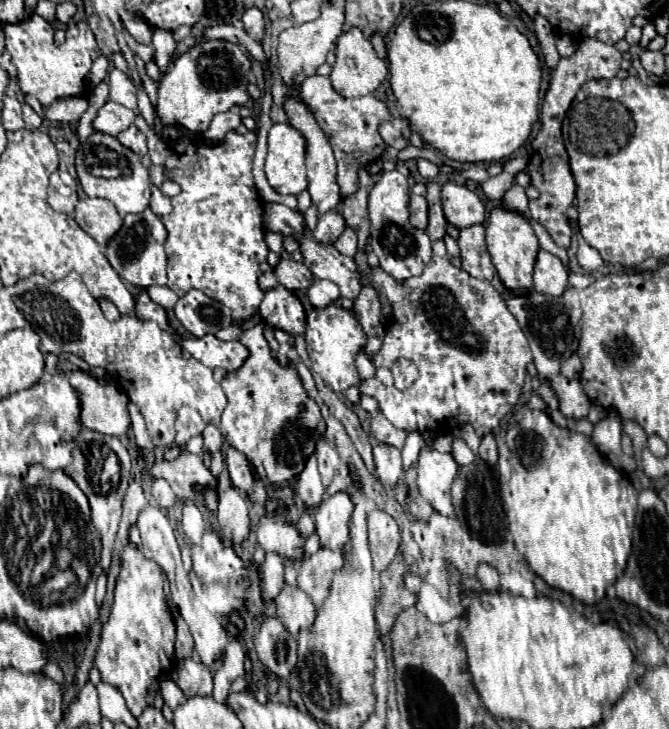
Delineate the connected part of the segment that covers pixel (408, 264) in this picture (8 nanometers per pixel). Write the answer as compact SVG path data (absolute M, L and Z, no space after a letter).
M394 169L382 173L378 183L370 191L370 199L368 199L368 213L372 221L370 247L378 255L382 269L398 281L420 275L432 257L432 243L428 235L412 227L408 221L408 193L410 193L408 179Z

